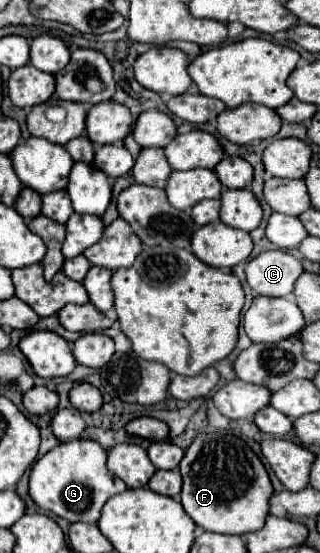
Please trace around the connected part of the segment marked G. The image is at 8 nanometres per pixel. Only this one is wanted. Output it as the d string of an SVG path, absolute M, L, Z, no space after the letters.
M72 440L46 452L30 470L30 496L42 508L68 522L98 522L106 500L126 484L108 472L106 450L94 440Z

